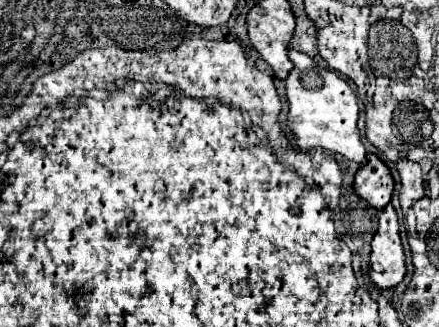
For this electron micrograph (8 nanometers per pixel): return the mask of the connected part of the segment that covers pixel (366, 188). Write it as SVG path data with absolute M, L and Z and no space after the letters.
M373 153L355 175L355 193L375 209L385 209L393 195L393 177L389 167Z

